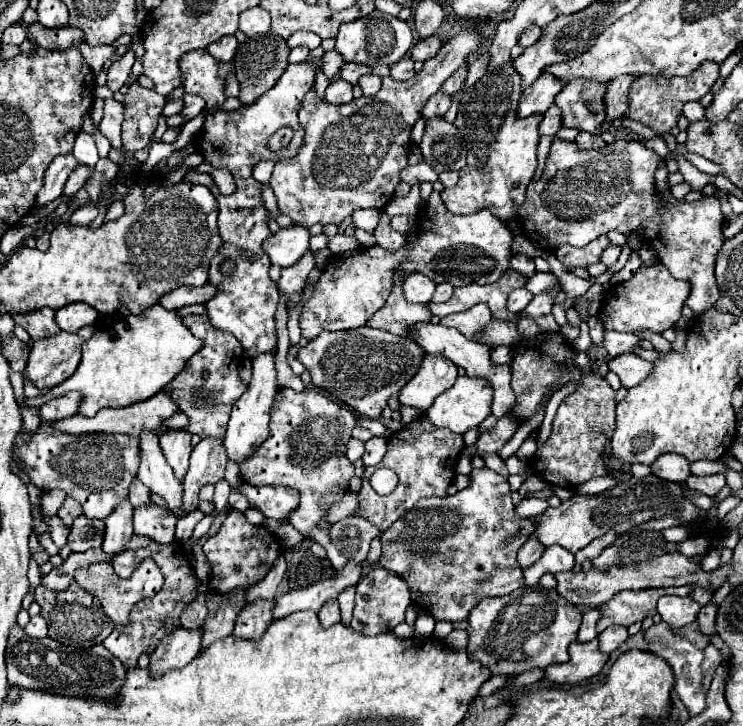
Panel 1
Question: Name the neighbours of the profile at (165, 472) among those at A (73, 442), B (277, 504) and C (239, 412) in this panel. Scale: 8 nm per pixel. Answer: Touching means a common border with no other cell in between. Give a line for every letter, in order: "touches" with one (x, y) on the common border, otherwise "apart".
A: touches (140, 456)
B: apart
C: apart

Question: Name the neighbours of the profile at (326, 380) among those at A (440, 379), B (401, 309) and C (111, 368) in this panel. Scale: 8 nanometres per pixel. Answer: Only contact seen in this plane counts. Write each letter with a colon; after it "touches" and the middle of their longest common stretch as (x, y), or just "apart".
A: touches (414, 375)
B: touches (387, 330)
C: apart

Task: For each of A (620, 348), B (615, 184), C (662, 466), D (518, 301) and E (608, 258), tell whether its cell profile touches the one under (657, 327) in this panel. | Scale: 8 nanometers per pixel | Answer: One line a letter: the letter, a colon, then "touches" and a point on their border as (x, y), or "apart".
A: touches (621, 332)
B: touches (677, 279)
C: apart
D: apart
E: apart

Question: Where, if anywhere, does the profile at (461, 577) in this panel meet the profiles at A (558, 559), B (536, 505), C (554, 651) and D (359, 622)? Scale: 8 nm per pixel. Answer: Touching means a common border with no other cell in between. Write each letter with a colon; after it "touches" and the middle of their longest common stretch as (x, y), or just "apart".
A: touches (523, 576)
B: touches (518, 515)
C: touches (494, 596)
D: touches (401, 577)

